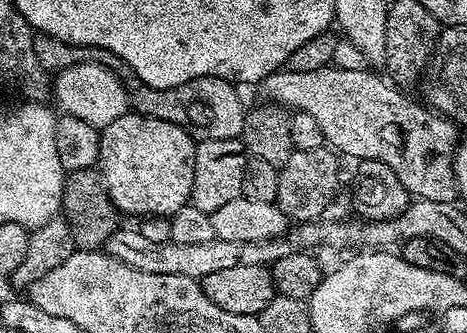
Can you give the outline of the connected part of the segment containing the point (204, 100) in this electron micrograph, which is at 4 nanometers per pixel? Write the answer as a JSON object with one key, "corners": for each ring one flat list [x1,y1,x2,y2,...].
{"corners":[[35,33,34,47,36,60,40,60,40,68,44,68,51,76,76,64,100,64,108,68,120,81,125,82,126,95,130,98,129,109,133,113,143,114,156,120,168,120,168,124,176,124,184,128,195,140,237,138,246,123,248,110,247,107,242,107,242,98,238,95,239,87,233,82,225,82,222,78,197,78,188,84,180,84,177,88,161,90,152,88,133,77,130,69,110,50,68,44,64,40,56,40,52,36,39,33]]}

